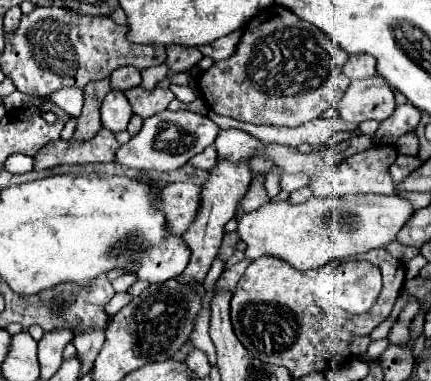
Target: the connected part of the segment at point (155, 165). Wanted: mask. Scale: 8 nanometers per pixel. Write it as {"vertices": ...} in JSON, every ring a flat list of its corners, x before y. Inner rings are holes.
{"vertices":[[163,110,143,122,141,132,131,138,127,144,123,144,117,152,117,162,127,168,137,170,175,170,183,166,189,158,203,152,207,146,211,146,219,134,219,126,209,120,207,116,193,114,187,110,171,112],[155,134,157,134,157,150,155,150]]}

